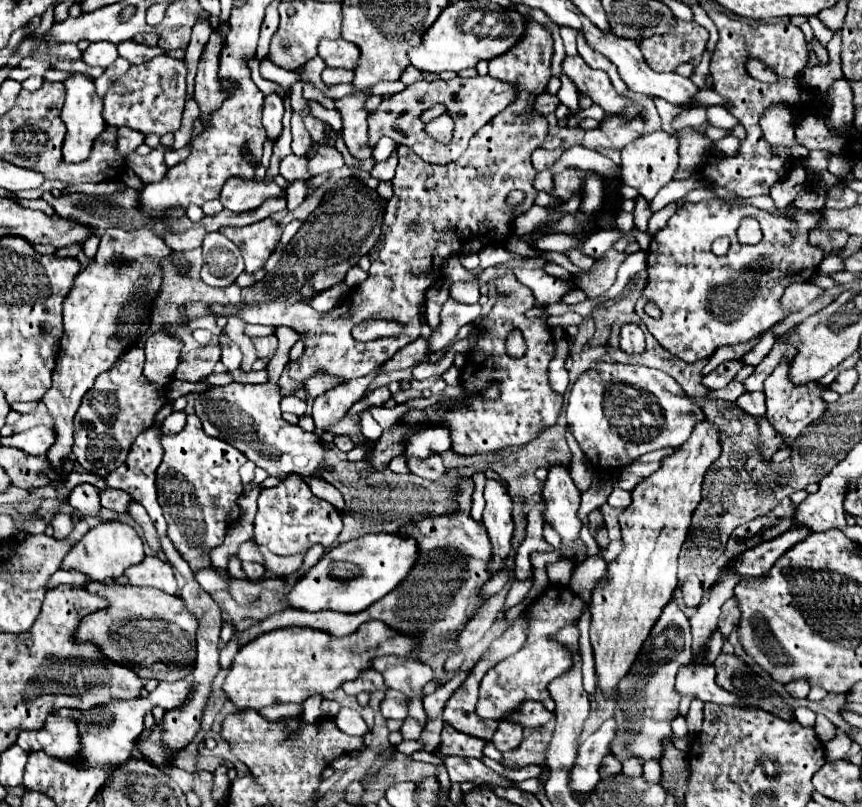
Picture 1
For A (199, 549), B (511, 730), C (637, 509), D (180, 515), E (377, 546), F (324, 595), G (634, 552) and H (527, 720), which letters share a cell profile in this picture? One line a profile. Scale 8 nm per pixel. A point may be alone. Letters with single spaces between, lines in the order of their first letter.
A D
B
C G
E F
H

